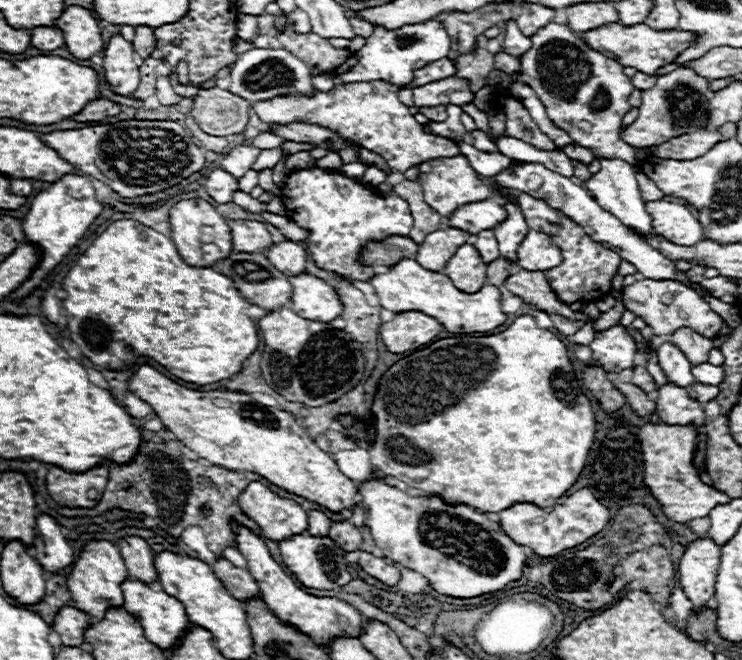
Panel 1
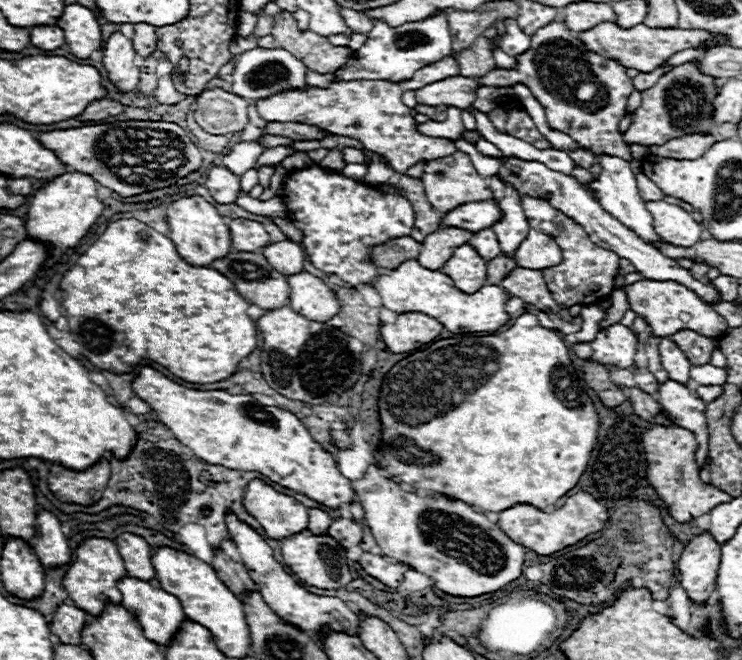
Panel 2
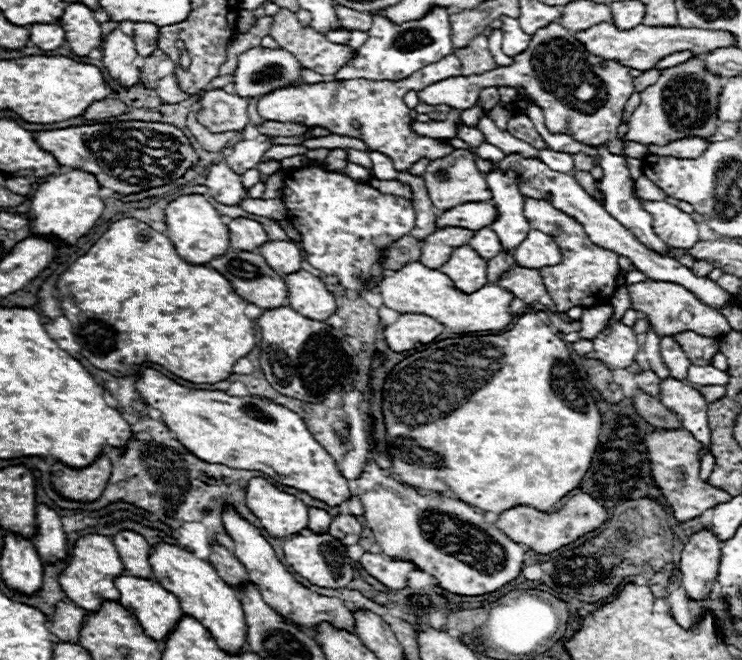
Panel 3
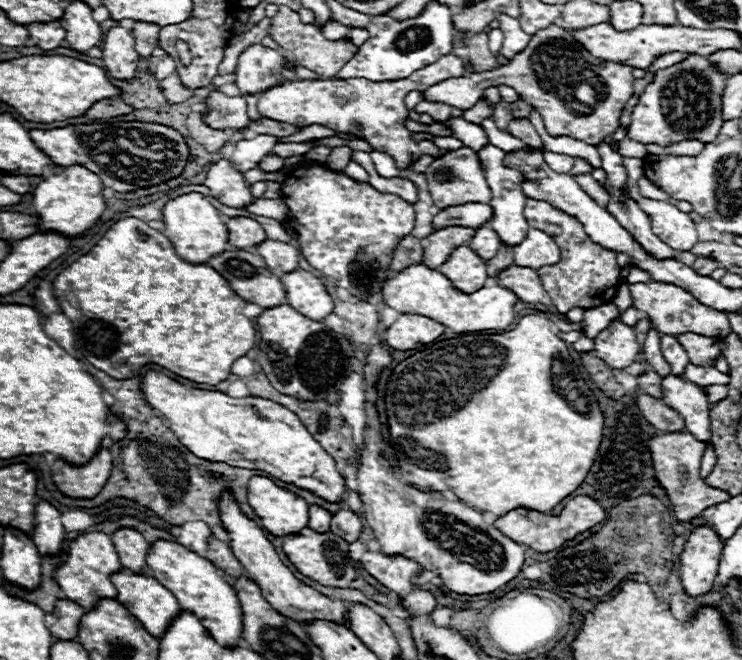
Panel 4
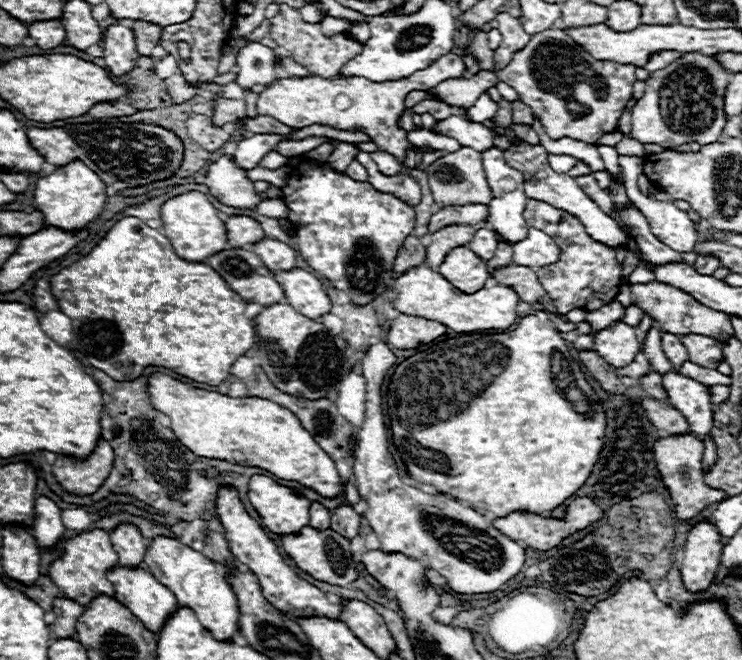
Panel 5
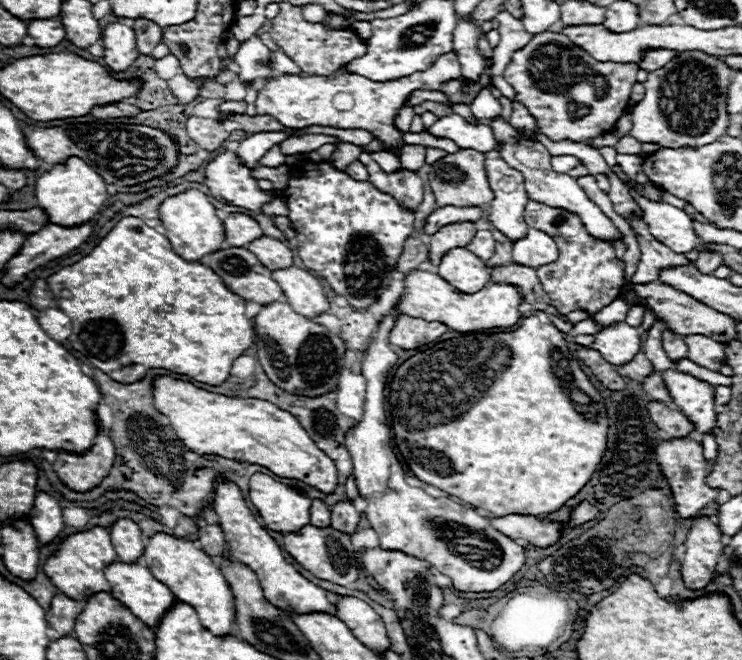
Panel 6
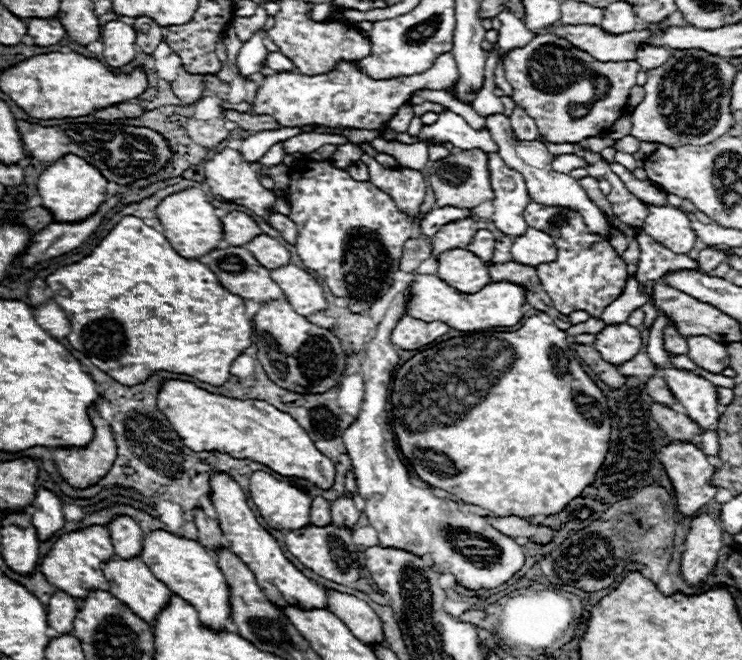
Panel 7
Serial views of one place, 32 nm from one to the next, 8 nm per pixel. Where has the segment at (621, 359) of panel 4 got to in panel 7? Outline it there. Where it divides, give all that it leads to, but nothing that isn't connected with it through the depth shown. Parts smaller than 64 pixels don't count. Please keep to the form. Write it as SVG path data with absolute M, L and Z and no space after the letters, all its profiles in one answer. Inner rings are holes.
M612 324L596 334L594 348L610 364L624 364L632 360L642 348L640 330L630 324Z

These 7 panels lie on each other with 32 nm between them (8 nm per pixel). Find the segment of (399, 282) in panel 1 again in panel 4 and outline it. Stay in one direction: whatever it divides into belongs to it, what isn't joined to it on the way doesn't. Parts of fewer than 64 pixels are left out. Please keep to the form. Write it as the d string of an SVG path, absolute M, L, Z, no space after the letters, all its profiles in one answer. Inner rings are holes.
M424 264L406 268L384 284L384 302L390 308L398 312L414 312L420 316L430 316L432 320L446 324L446 328L458 334L490 330L490 328L504 330L516 318L516 312L514 312L516 300L518 296L504 286L484 286L474 294L464 294L458 288L454 288L446 276L442 276L440 272Z

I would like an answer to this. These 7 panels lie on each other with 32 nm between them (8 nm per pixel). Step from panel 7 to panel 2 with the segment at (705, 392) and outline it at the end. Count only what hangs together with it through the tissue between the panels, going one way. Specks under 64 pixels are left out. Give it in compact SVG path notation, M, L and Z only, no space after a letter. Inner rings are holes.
M666 380L660 384L658 390L658 402L666 412L676 418L676 424L684 424L688 430L694 432L698 442L696 462L700 468L708 455L708 424L706 424L706 404L698 398L694 390L690 390L686 384Z

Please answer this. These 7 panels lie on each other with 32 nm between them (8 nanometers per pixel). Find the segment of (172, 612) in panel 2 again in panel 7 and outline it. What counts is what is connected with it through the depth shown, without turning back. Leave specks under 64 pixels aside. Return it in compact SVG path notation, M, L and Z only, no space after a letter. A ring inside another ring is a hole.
M134 556L130 560L110 558L102 562L102 572L106 572L106 578L110 582L110 592L118 596L118 600L122 600L126 606L130 606L132 612L138 612L138 616L142 616L142 620L146 622L154 622L160 608L164 608L170 600L170 590L166 588L166 584L162 584L152 574L152 570L142 562L140 556Z

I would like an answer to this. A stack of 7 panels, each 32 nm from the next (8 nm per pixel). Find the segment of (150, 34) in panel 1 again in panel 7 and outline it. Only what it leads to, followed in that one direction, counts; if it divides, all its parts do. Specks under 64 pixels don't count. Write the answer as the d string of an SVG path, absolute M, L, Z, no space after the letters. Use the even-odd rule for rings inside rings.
M138 16L136 18L136 22L134 22L134 30L136 30L136 44L140 46L140 50L144 52L144 54L152 54L154 52L154 48L162 42L162 28L154 22L154 20L150 20L150 18L146 18L146 16Z

